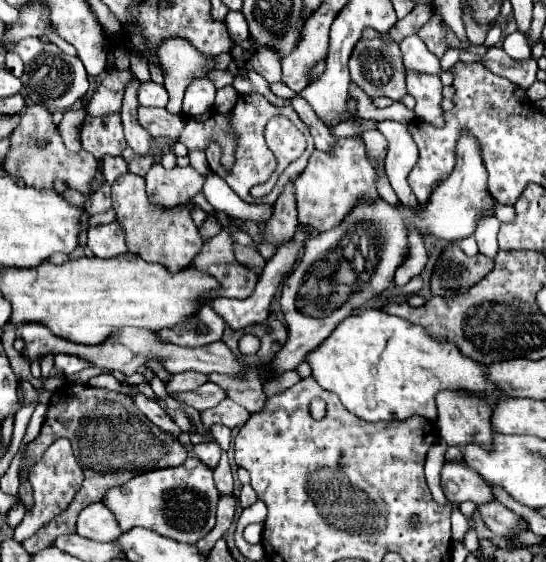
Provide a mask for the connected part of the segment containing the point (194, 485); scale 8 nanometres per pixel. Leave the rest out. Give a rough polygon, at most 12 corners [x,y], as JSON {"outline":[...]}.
{"outline":[[188,456],[110,488],[122,532],[196,544],[216,524],[212,470]]}

